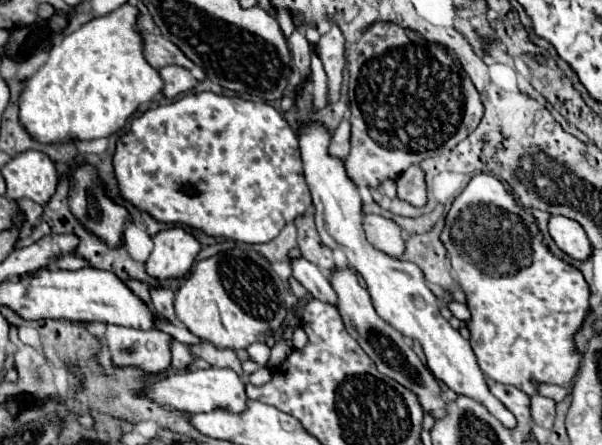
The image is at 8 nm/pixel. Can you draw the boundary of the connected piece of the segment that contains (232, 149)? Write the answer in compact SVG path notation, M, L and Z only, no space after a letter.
M193 93L185 95L179 101L171 105L163 105L157 109L145 111L141 117L133 119L131 129L117 141L115 153L113 153L113 173L117 179L119 187L119 197L139 211L149 213L155 221L165 223L165 225L185 225L189 229L201 231L209 237L225 237L233 241L243 241L243 243L267 243L273 237L279 235L279 231L291 223L297 215L301 215L307 207L311 207L311 193L307 189L305 177L303 177L303 163L299 157L299 143L295 133L291 131L289 123L281 117L279 111L275 111L271 105L261 103L261 101L243 101L239 97L225 97L225 95L215 95L215 93Z

